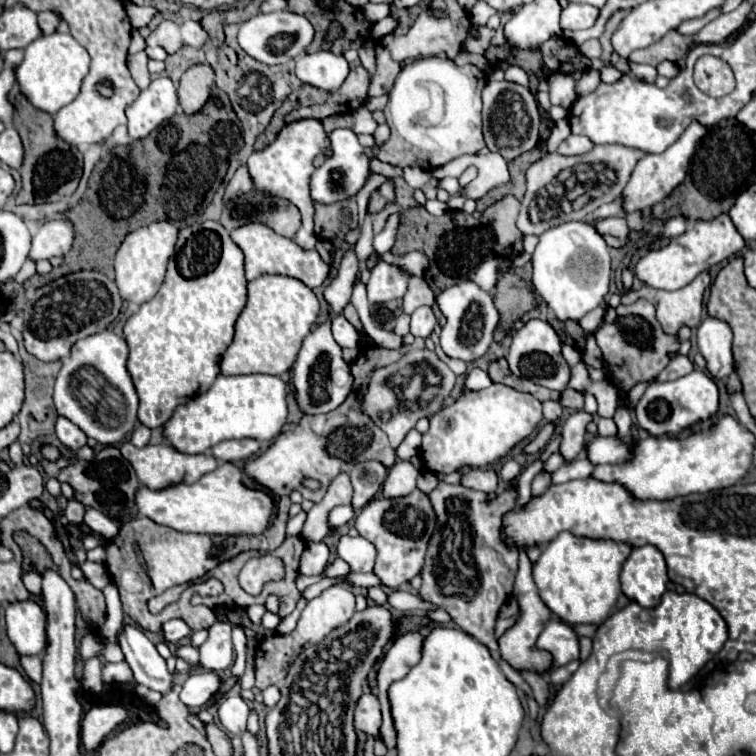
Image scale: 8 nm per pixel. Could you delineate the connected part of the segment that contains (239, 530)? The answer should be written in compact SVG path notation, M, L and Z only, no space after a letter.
M221 462L213 472L201 476L195 484L179 484L159 492L149 488L139 488L137 492L137 510L149 516L161 526L169 526L179 532L197 532L197 534L251 534L259 536L267 530L275 502L273 496L263 488L249 488L243 484L243 472L231 464Z

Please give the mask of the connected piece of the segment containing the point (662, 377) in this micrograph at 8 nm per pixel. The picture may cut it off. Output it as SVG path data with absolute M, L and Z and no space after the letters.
M675 356L675 358L669 362L669 366L659 374L659 378L657 378L655 382L677 380L677 378L681 378L681 376L693 372L693 370L695 370L695 366L693 366L693 362L691 362L687 356Z

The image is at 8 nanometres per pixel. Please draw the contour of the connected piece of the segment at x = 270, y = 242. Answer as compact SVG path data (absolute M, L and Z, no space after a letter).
M255 222L255 224L241 226L241 228L231 232L231 238L245 254L245 274L247 274L247 280L255 280L261 274L281 274L281 276L297 278L297 280L301 280L309 288L319 288L327 280L329 264L319 256L319 252L315 248L313 250L305 250L299 244L295 244L295 240L285 238L281 234L275 234L265 224L257 224Z

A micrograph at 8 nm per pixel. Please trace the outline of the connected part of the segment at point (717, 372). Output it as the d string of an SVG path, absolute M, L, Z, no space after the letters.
M705 318L697 328L699 352L707 360L707 370L715 378L727 378L733 372L733 334L731 326L719 318Z

